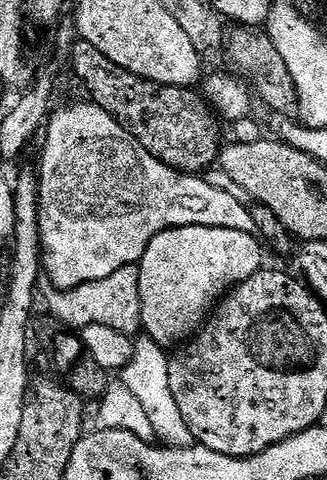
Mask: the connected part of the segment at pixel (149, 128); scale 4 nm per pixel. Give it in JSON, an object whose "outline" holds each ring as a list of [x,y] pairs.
{"outline":[[[82,39],[73,44],[70,63],[88,91],[87,99],[119,120],[134,138],[138,138],[143,148],[150,150],[150,154],[166,166],[177,172],[204,174],[211,164],[213,167],[219,161],[221,121],[199,91],[169,88],[138,74],[130,74],[130,70],[122,70],[122,66],[110,62],[102,50],[94,50],[90,42]]]}

